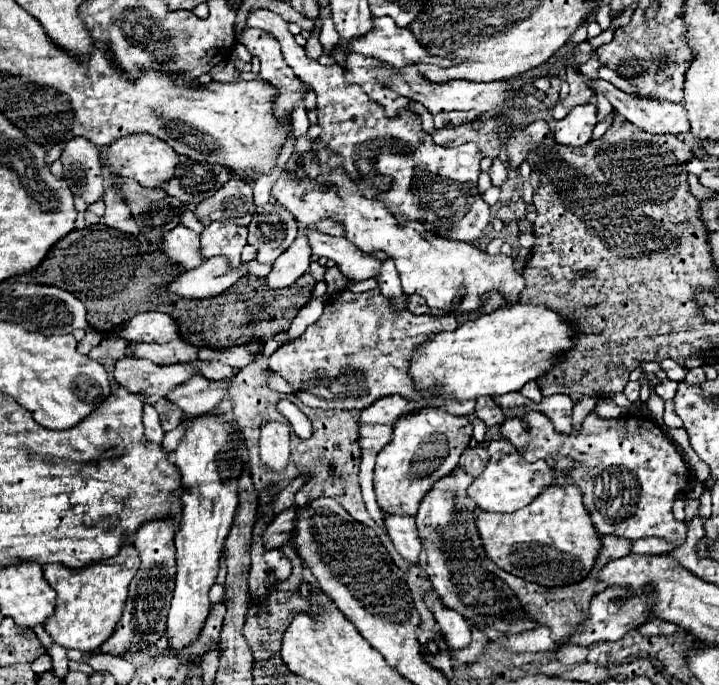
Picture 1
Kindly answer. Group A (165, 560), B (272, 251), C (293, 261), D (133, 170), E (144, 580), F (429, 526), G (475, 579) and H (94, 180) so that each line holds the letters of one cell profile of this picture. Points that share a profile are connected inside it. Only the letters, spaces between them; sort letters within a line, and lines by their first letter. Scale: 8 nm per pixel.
A E
B
C
D
F G
H

